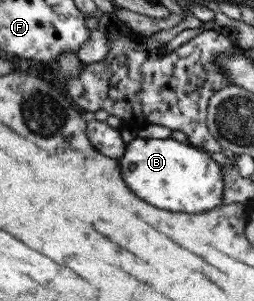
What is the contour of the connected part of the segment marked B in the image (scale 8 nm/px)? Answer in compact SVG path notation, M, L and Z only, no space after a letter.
M135 137L125 145L121 174L127 186L147 204L161 210L202 213L223 204L222 166L191 144L167 139Z

